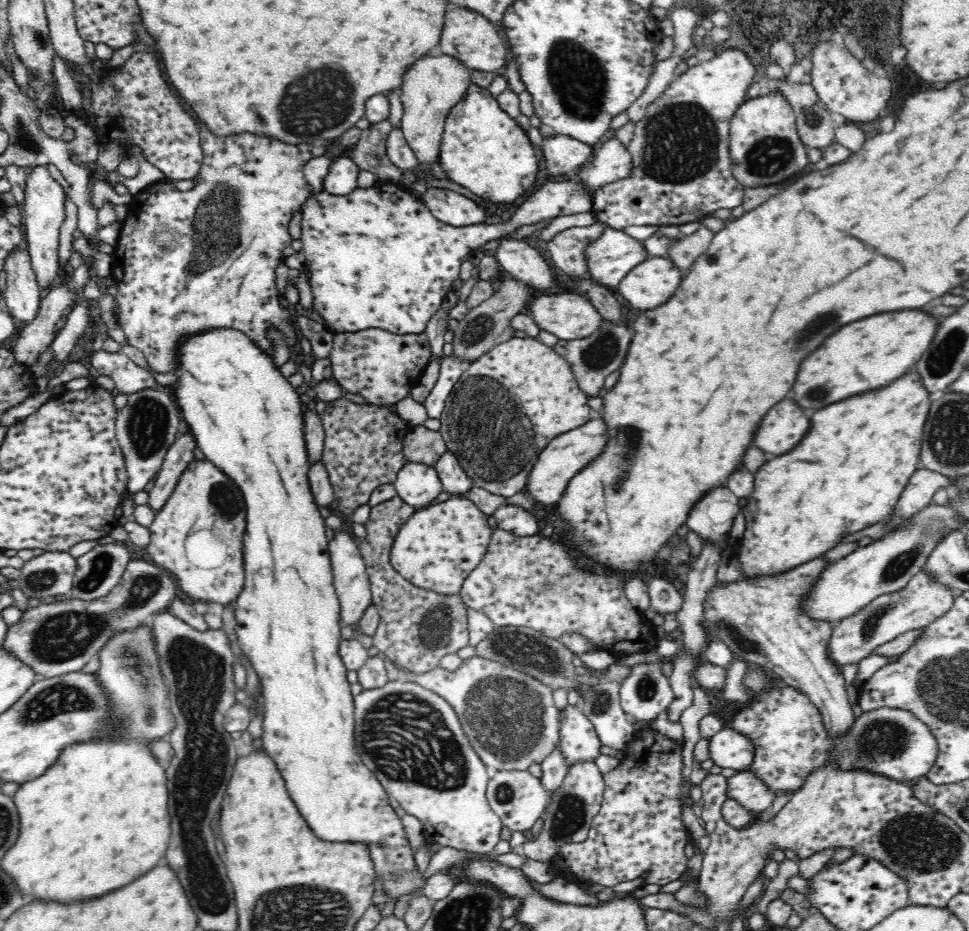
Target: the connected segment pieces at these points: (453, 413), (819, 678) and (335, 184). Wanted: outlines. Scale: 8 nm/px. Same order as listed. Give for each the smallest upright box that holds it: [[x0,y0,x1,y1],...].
[[439,336,595,498],[701,558,855,740],[324,153,360,196]]

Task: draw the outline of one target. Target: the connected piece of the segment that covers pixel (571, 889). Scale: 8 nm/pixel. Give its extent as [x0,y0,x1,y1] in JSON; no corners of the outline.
[530,876,600,905]

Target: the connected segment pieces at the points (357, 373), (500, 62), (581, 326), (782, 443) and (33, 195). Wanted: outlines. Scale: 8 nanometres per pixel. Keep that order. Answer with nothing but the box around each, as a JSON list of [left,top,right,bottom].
[[329,328,431,406],[439,6,506,73],[528,293,603,340],[752,400,810,454],[20,165,66,293]]

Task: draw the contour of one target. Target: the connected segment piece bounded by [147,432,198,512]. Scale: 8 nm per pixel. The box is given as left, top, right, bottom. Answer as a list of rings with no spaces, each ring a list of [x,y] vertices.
[[[192,433],[178,434],[176,442],[166,452],[165,459],[155,479],[155,483],[149,492],[147,505],[154,512],[158,512],[170,494],[174,492],[180,475],[194,459],[194,448],[198,447]]]

